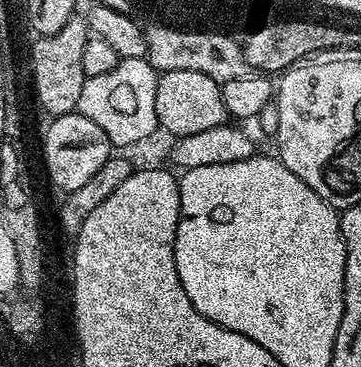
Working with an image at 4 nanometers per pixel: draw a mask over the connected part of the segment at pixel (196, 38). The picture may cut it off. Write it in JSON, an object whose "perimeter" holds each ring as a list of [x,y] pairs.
{"perimeter":[[[156,26],[144,29],[146,52],[154,70],[158,72],[203,72],[203,76],[211,76],[218,84],[227,80],[240,80],[243,76],[255,73],[253,66],[247,64],[247,56],[243,56],[241,43],[229,34],[216,34],[213,30],[189,30],[175,26]]]}

